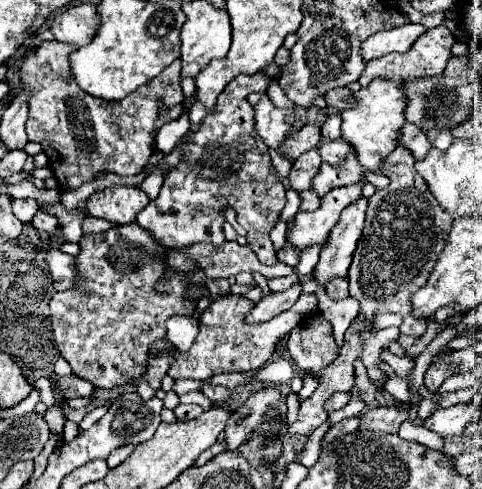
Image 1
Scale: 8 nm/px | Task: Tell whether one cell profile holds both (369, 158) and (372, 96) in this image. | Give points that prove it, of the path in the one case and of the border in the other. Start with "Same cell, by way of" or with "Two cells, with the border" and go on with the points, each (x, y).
Same cell, by way of (367, 129)

